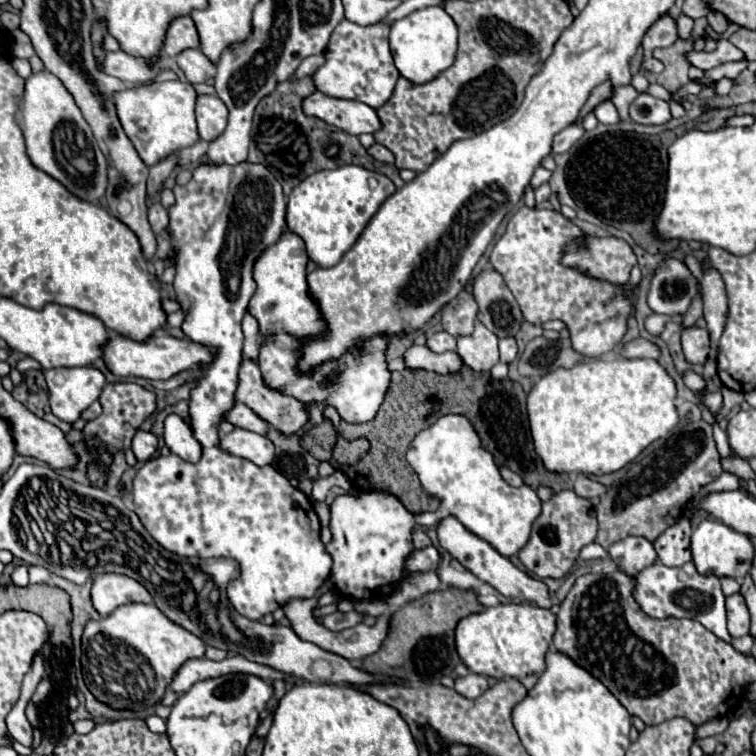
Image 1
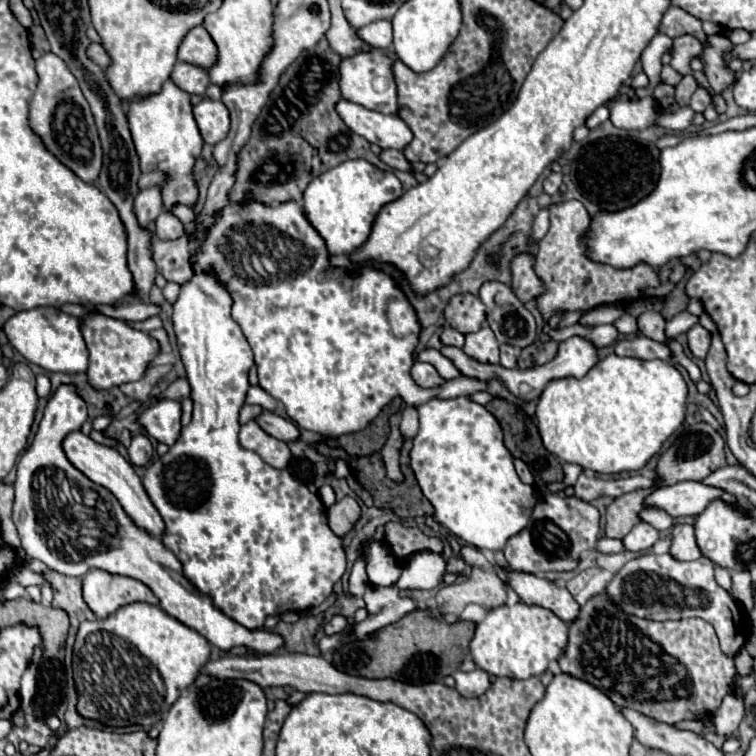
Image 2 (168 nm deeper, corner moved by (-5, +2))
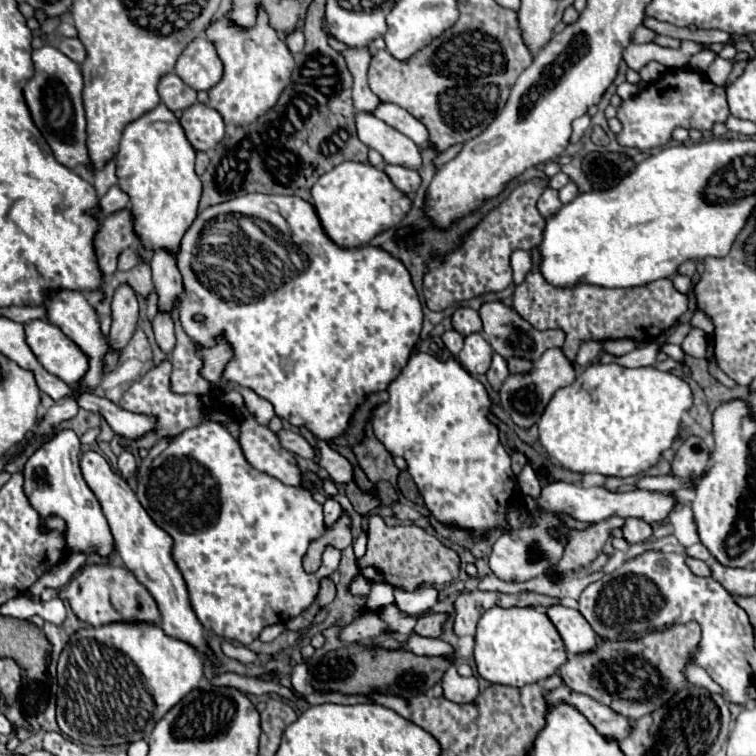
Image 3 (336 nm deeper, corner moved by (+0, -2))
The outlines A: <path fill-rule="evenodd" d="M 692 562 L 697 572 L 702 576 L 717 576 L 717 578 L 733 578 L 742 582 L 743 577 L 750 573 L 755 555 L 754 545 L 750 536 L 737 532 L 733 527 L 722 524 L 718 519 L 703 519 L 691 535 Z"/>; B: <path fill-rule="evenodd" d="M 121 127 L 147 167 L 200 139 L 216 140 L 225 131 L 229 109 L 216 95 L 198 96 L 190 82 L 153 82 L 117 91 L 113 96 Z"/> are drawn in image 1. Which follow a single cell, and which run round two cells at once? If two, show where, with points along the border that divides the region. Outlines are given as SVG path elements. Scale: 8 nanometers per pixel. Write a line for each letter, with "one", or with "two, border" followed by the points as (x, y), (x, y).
A: one
B: two, border (198, 96), (195, 100), (194, 114), (200, 138)

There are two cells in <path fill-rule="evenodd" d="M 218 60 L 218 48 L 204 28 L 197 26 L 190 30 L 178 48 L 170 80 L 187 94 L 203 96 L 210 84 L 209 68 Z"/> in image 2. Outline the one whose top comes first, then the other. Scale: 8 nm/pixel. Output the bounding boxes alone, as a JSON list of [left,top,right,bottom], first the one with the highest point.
[[177,25,218,71],[169,61,210,97]]

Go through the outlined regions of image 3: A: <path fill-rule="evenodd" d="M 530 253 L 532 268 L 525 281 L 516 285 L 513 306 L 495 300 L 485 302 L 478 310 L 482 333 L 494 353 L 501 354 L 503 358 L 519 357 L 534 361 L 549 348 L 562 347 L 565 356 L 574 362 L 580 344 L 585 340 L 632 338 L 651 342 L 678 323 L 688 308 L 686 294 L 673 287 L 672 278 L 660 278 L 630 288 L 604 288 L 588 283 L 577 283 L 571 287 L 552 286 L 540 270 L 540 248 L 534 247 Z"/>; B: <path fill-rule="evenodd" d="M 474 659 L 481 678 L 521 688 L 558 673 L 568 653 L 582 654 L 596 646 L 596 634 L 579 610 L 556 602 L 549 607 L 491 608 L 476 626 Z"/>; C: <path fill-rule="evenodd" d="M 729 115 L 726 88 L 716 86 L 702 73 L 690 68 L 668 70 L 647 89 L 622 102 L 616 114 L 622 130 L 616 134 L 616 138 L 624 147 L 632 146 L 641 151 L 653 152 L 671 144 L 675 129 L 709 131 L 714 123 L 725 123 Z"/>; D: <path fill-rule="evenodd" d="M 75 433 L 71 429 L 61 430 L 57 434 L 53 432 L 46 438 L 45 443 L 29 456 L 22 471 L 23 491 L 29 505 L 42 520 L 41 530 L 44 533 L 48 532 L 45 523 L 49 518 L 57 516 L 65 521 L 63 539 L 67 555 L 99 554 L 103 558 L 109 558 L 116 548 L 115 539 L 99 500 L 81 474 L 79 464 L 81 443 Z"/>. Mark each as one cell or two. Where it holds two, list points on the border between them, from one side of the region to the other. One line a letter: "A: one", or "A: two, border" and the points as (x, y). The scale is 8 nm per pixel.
A: two, border (512, 306), (536, 329), (543, 330), (556, 327), (561, 329), (565, 334), (562, 347)
B: two, border (545, 608), (548, 619), (556, 629), (568, 652)
C: one
D: one

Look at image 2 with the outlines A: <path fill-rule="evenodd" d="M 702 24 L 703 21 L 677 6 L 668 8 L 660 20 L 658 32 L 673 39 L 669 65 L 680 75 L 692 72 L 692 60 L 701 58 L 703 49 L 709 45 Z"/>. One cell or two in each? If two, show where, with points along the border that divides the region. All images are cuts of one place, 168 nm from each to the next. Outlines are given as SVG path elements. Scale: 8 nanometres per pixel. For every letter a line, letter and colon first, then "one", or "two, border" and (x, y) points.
A: two, border (673, 39), (690, 34), (704, 47)

